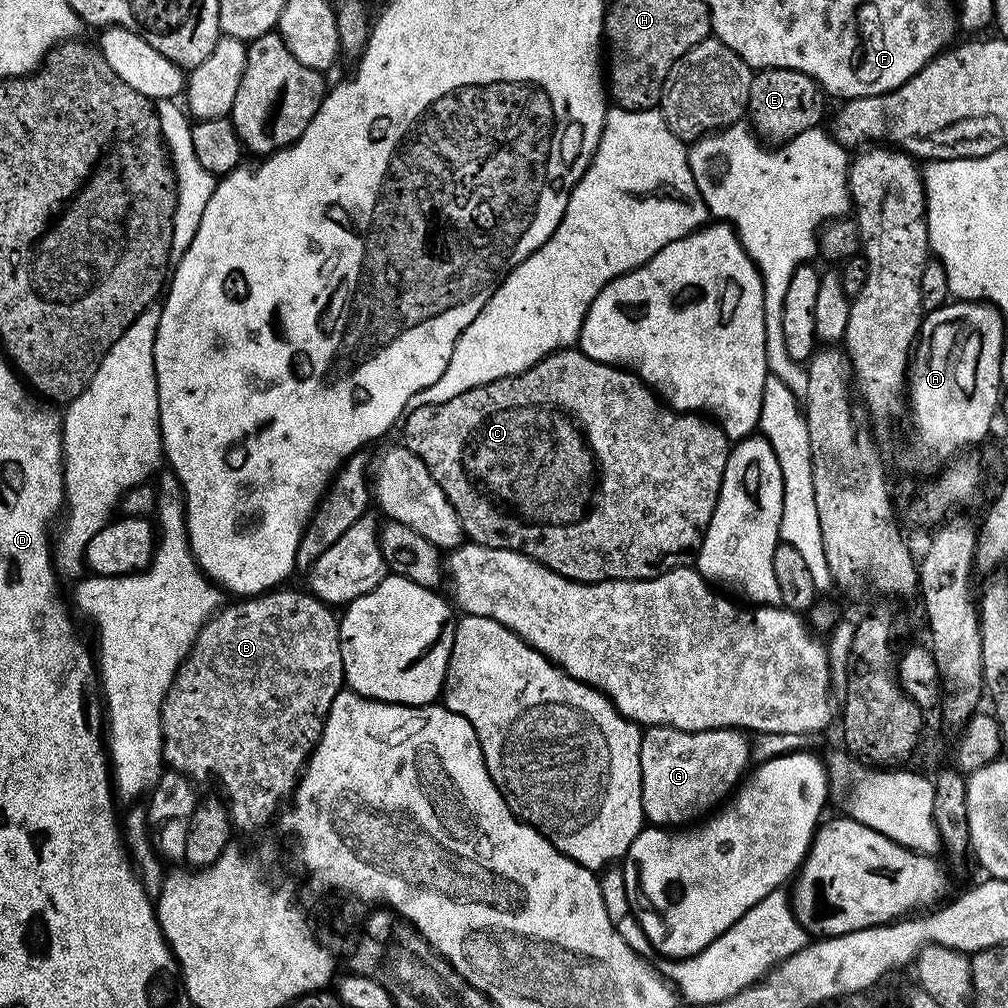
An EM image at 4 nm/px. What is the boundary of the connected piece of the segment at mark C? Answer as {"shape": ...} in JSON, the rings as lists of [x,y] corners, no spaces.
{"shape":[[[576,346],[543,356],[534,366],[516,376],[498,378],[489,384],[471,388],[441,404],[413,408],[403,417],[402,428],[403,424],[404,447],[426,462],[426,470],[430,470],[434,482],[438,482],[446,498],[450,498],[450,506],[454,506],[464,527],[464,535],[471,543],[521,552],[552,572],[568,580],[576,580],[579,584],[601,584],[607,580],[653,580],[655,576],[674,568],[689,567],[700,553],[704,535],[710,526],[730,451],[728,435],[722,431],[719,423],[700,414],[678,412],[668,407],[637,373],[592,360]]]}

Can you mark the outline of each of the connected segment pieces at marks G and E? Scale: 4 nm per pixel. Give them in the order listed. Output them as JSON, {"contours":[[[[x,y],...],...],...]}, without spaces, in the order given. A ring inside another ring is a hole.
{"contours":[[[[667,726],[645,727],[640,738],[642,810],[645,821],[652,826],[688,826],[711,813],[721,802],[727,801],[745,775],[748,754],[750,758],[747,738],[749,739],[743,731],[735,728],[708,728],[705,732],[687,732]]],[[[761,68],[750,82],[746,116],[752,131],[761,141],[772,146],[783,146],[798,134],[802,134],[806,128],[821,123],[820,115],[824,112],[824,99],[826,96],[820,85],[798,70]]]]}

